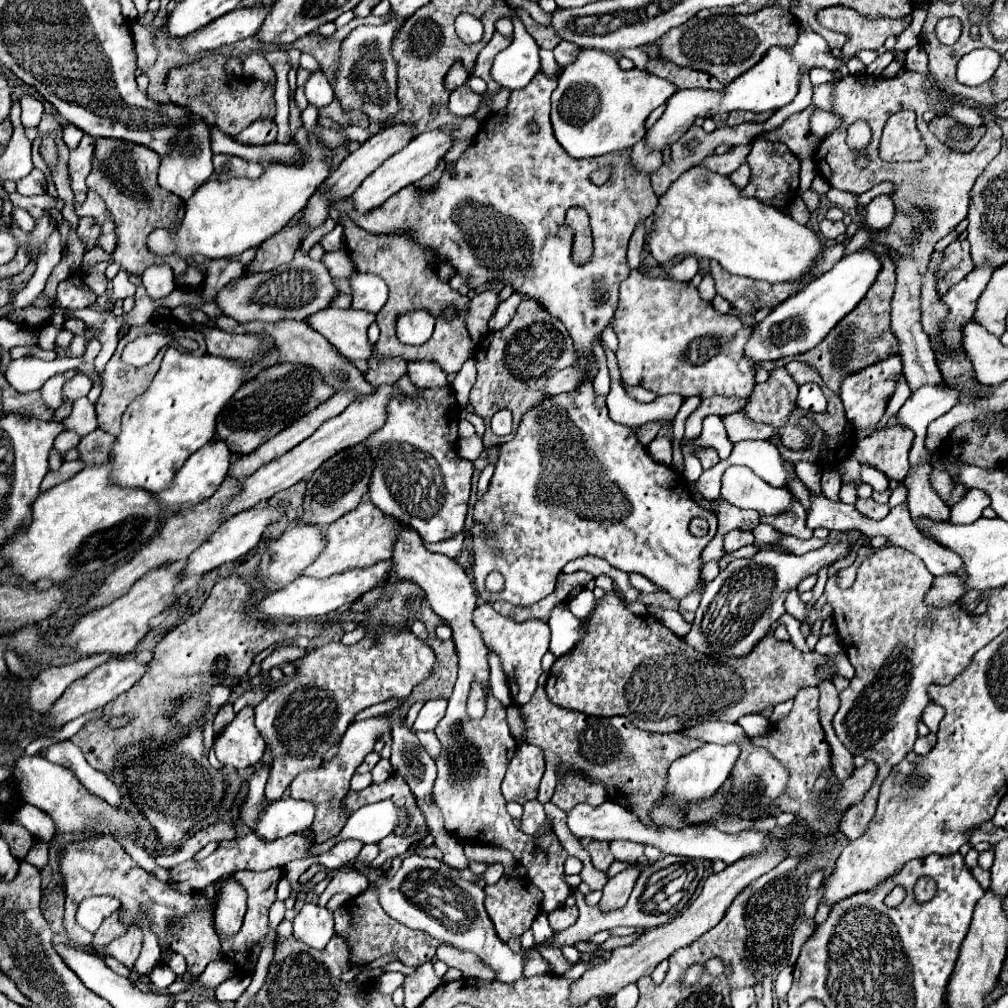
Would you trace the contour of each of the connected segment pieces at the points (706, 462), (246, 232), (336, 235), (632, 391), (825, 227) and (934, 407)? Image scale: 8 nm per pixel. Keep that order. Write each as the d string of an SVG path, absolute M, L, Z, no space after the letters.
M695 448L695 456L699 458L699 462L701 462L701 466L703 466L703 470L709 470L709 468L713 468L715 464L720 461L720 458L714 448Z
M311 104L303 110L303 126L309 130L311 148L303 152L305 162L301 166L269 164L265 174L257 180L249 178L233 178L227 182L219 182L215 178L207 180L185 202L185 216L181 224L173 228L157 228L149 234L147 240L149 250L155 256L177 254L181 260L193 258L197 254L205 258L229 258L243 254L247 248L259 246L261 242L271 238L299 210L303 210L309 196L313 196L313 192L323 184L323 180L331 172L327 164L327 156L331 150L323 148L311 134L315 124L317 124L317 110Z
M339 224L337 230L331 230L323 240L321 240L321 246L329 252L329 250L339 250L339 248L345 248L345 240L343 240L343 228Z
M623 382L623 390L633 398L633 400L637 400L637 402L653 402L657 396L653 396L653 392L647 392L645 388L641 388L641 386L629 386L629 384L625 384Z
M821 220L819 222L819 232L829 238L829 240L835 240L837 236L845 234L847 232L847 226L843 222L833 222L833 220Z
M925 386L925 388L919 388L917 392L913 392L907 398L907 402L901 406L901 410L895 414L897 424L915 430L914 447L910 450L910 469L907 475L912 472L915 464L930 462L930 455L925 447L927 426L935 418L945 414L949 408L953 408L953 404L957 404L957 392L953 392L953 388Z

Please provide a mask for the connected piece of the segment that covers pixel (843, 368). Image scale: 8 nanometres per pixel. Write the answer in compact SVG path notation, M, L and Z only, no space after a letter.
M881 252L881 262L883 262L881 276L877 276L877 280L873 282L873 288L869 288L861 304L857 304L857 308L849 312L849 316L845 316L845 320L841 320L841 324L837 324L837 328L833 328L833 332L829 332L829 336L825 336L825 340L817 344L817 348L811 348L805 354L781 358L775 362L757 364L757 368L763 366L767 370L773 370L793 360L805 362L807 366L819 372L819 376L823 378L825 386L831 392L839 394L845 374L857 374L871 364L877 364L889 356L897 356L899 340L891 330L891 298L895 292L895 262L887 252Z

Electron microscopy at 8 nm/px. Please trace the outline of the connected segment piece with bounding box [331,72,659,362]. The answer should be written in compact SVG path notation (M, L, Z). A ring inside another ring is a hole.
M537 72L537 76L531 80L529 86L525 86L523 90L511 92L511 98L509 98L507 108L501 110L501 112L491 114L489 120L485 120L485 124L481 124L481 128L479 128L479 132L477 132L473 144L469 146L469 152L465 152L465 156L461 156L461 160L457 160L457 164L453 166L455 174L451 176L451 174L445 170L445 172L443 172L443 178L439 180L439 184L437 184L437 188L435 188L433 192L421 192L421 190L417 190L417 188L413 188L413 186L407 186L407 188L399 190L397 194L393 194L389 200L385 200L381 206L373 208L373 210L367 212L367 214L357 214L355 208L353 208L355 204L353 204L351 196L347 196L347 198L337 198L337 200L333 200L331 210L333 210L335 214L347 214L357 226L361 226L361 228L365 228L367 232L373 232L373 234L393 234L393 232L407 232L407 234L411 234L411 236L413 236L419 244L423 244L425 248L431 248L433 252L439 252L441 256L445 256L445 258L455 266L455 270L457 270L459 274L471 276L473 282L471 282L469 288L479 288L479 286L483 286L485 282L493 282L493 280L499 280L499 282L503 282L503 284L513 284L515 292L523 292L525 296L535 298L545 310L549 310L555 318L559 318L559 320L565 324L565 328L569 330L569 334L571 334L571 338L573 338L573 342L575 342L575 348L579 350L579 362L583 362L583 360L587 360L587 358L591 356L591 344L593 344L593 340L603 332L603 328L607 326L607 322L613 318L613 314L615 314L615 310L617 310L617 304L619 304L619 284L621 284L621 280L625 280L625 278L629 276L629 264L627 264L629 238L631 238L631 234L633 234L637 222L639 222L639 220L645 220L645 218L649 218L649 216L653 214L653 210L657 208L657 200L659 200L659 198L657 198L657 194L655 194L653 188L651 188L649 176L637 174L637 172L629 172L629 166L627 166L627 162L629 162L629 152L621 152L621 154L613 154L613 156L597 156L597 158L577 160L577 158L569 156L569 154L561 148L561 144L559 144L559 142L555 140L555 136L553 136L551 122L549 122L549 98L551 98L553 88L557 86L555 82L557 82L557 80L547 78L543 72ZM531 124L535 124L537 130L531 130ZM603 166L609 166L609 168L611 168L611 176L609 176L609 180L605 182L605 186L595 186L595 184L591 182L591 174L593 174L595 170L601 170ZM573 206L583 208L583 210L591 216L591 232L593 232L593 246L595 246L595 250L593 250L591 260L589 260L587 264L583 264L583 266L573 264L573 260L571 260L571 238L573 238L573 232L563 226L565 212L567 212L569 208L573 208Z

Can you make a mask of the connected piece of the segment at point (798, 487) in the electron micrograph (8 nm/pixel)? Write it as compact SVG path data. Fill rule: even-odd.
M785 461L785 467L789 472L789 486L788 488L791 490L793 495L801 502L806 512L809 511L810 508L810 492L806 488L806 486L801 482L799 478L797 478L795 474L795 467L788 461Z

